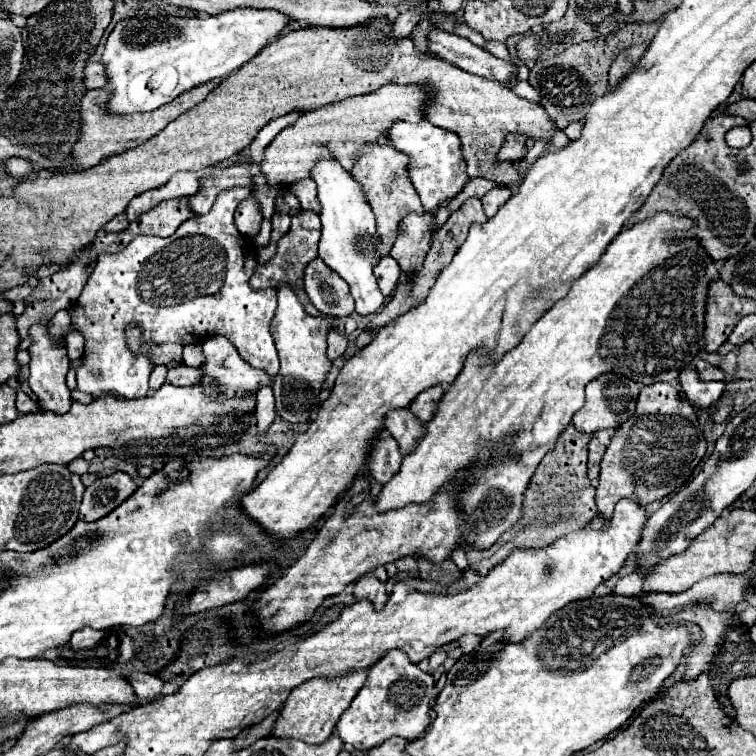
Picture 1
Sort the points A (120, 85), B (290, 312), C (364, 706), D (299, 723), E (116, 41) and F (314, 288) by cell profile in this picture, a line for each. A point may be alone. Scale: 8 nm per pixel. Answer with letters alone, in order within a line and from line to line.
A E
B
C
D
F

